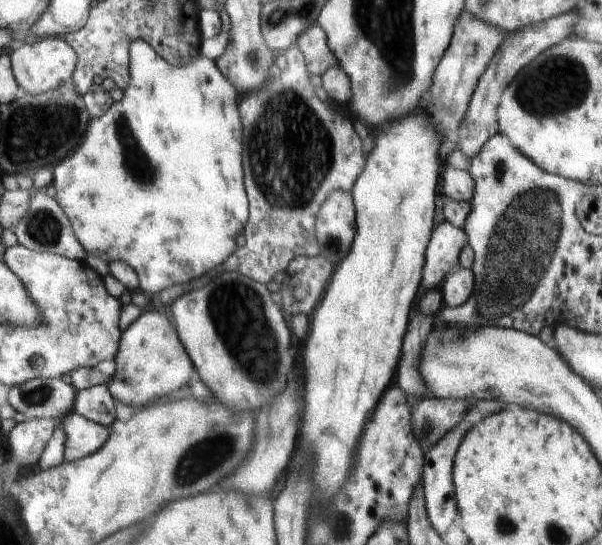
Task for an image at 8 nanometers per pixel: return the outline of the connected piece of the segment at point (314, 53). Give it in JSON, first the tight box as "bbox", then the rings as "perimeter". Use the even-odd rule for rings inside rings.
{"bbox":[296,24,339,77],"perimeter":[[[317,24],[305,29],[298,36],[296,45],[304,52],[311,73],[318,77],[330,67],[339,65],[337,57],[328,48],[326,33]]]}

